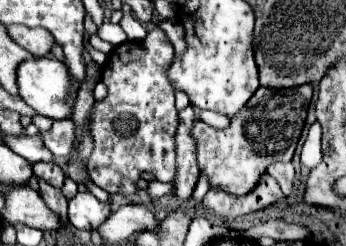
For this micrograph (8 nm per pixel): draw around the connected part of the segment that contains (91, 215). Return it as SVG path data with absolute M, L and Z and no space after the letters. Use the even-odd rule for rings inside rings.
M78 192L68 202L68 220L78 230L96 230L110 216L110 204L98 202L90 192Z

